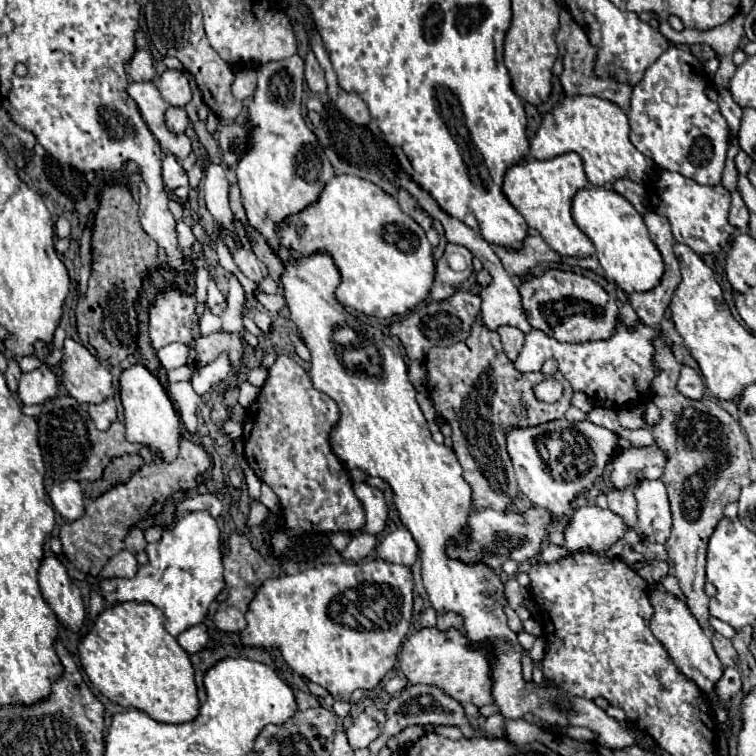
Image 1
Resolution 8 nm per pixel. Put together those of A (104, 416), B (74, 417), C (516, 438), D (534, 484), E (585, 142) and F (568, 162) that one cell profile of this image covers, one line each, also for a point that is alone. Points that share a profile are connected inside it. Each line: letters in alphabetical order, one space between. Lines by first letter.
A
B
C D
E
F

